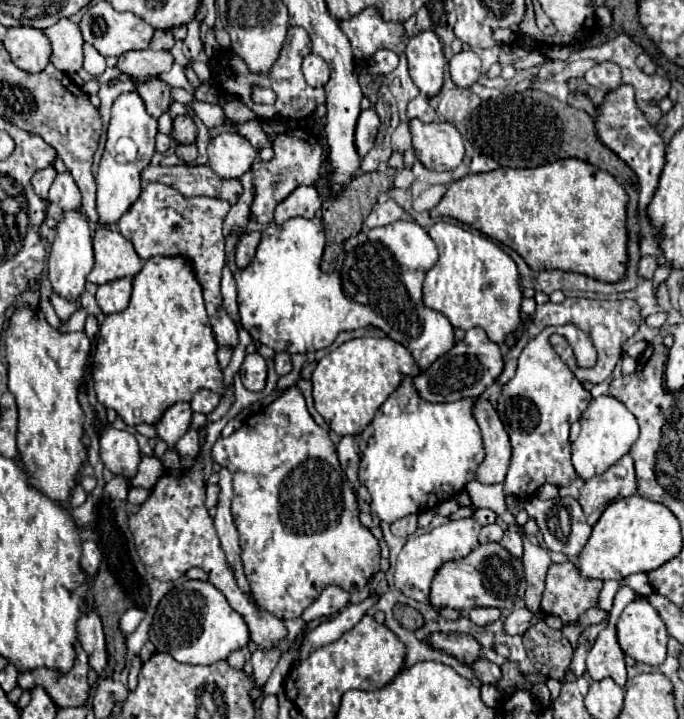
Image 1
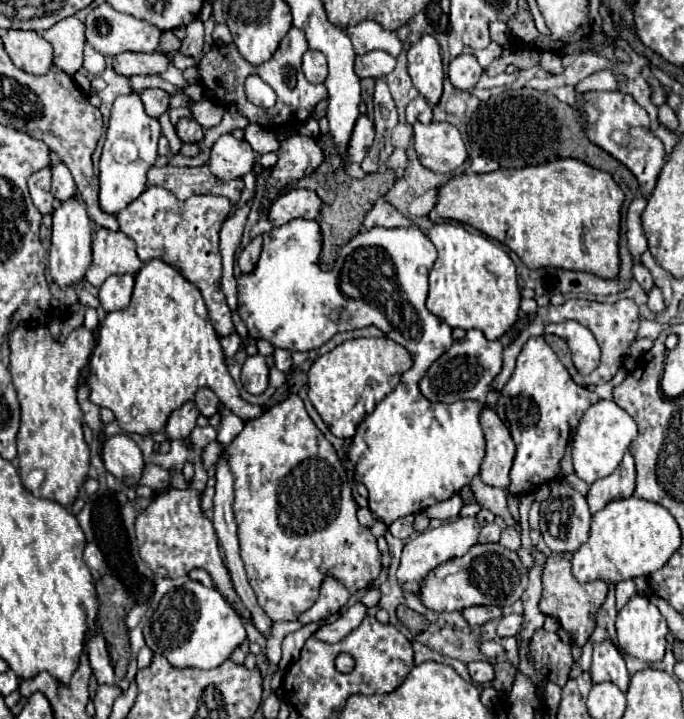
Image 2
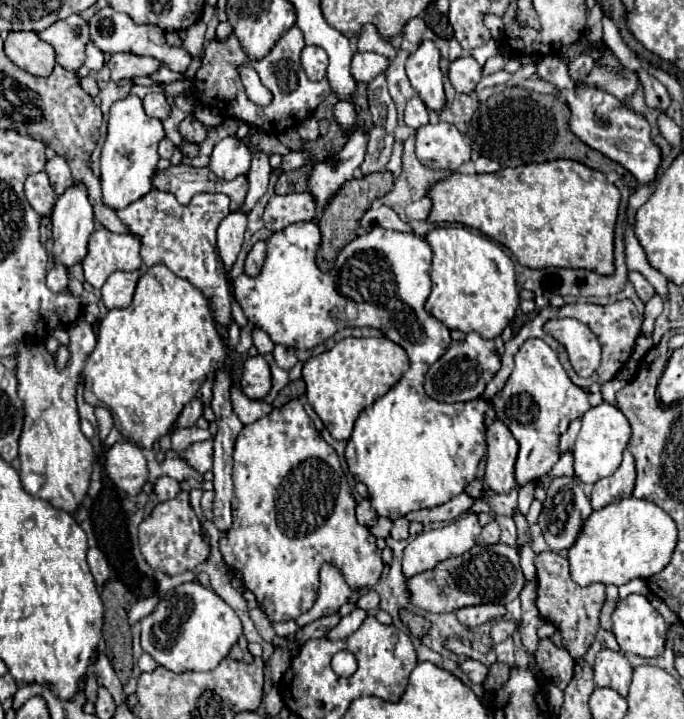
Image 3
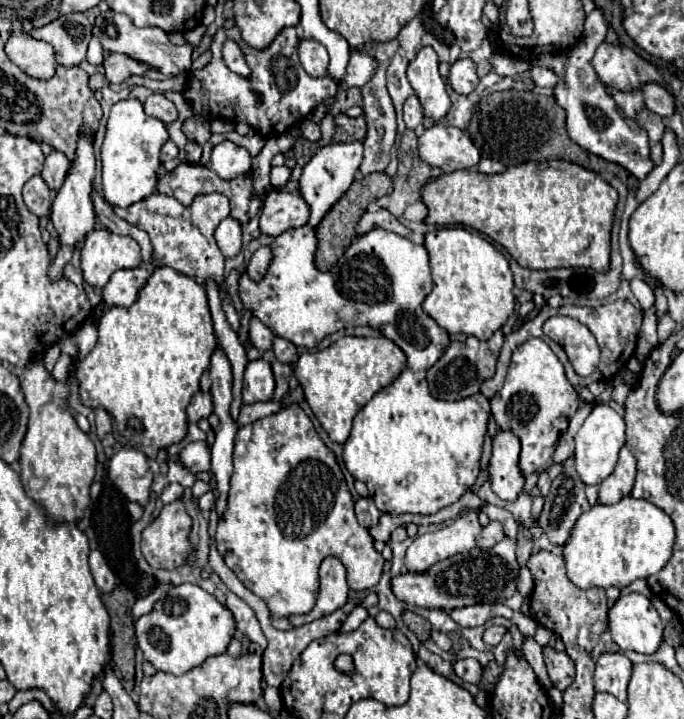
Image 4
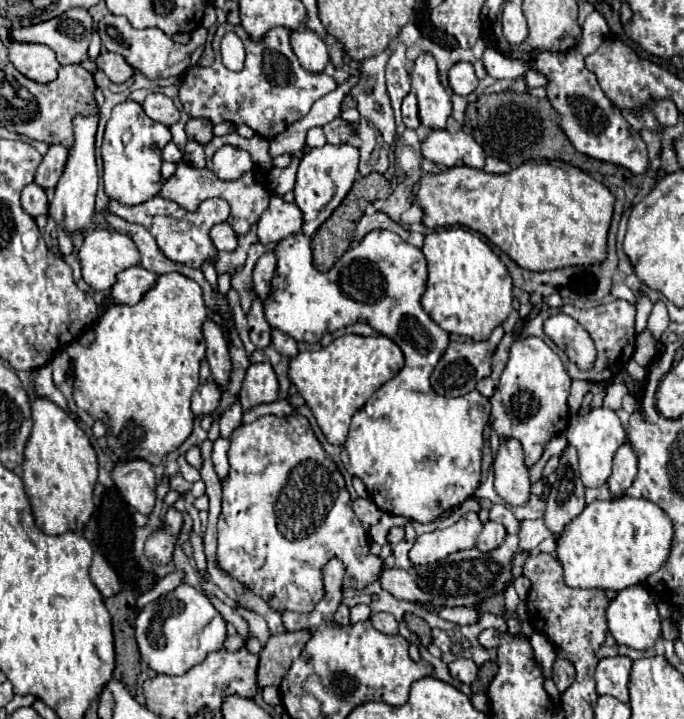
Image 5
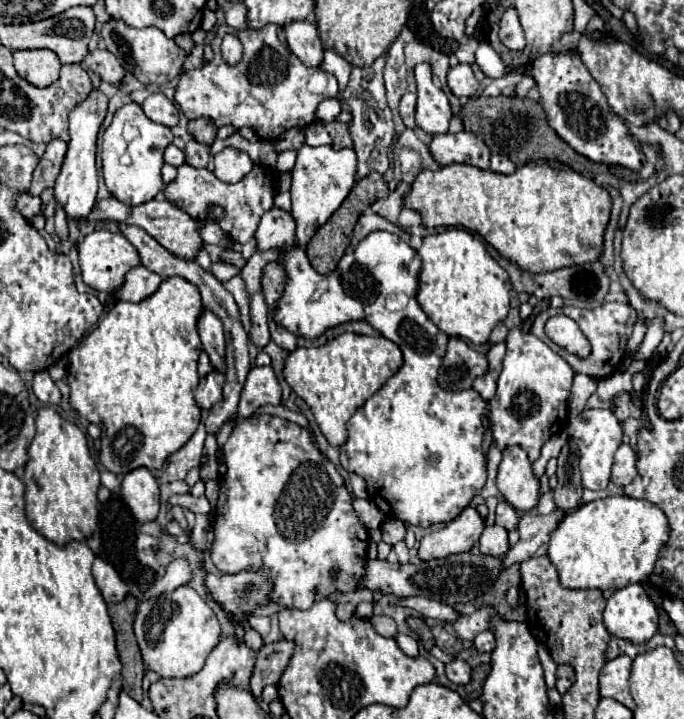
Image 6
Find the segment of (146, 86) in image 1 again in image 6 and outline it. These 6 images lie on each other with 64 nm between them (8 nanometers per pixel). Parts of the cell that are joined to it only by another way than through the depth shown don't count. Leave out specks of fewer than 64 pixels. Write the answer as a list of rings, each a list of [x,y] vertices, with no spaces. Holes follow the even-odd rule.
[[[156,92],[156,94],[150,94],[144,104],[144,114],[158,122],[158,124],[164,124],[164,126],[176,126],[178,124],[178,108],[174,106],[172,100],[168,100],[162,92]]]

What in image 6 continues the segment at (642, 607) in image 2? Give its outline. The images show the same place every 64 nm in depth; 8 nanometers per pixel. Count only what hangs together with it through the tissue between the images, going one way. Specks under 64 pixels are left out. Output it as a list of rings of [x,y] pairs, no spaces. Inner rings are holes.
[[[628,584],[608,600],[604,626],[616,638],[646,644],[658,632],[658,612],[640,584]]]

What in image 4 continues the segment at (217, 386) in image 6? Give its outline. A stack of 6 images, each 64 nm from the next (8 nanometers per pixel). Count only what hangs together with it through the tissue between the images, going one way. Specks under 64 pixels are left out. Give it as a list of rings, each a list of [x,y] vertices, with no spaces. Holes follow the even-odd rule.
[[[196,392],[192,402],[186,408],[188,422],[198,422],[200,418],[208,418],[212,414],[212,396],[204,392]]]

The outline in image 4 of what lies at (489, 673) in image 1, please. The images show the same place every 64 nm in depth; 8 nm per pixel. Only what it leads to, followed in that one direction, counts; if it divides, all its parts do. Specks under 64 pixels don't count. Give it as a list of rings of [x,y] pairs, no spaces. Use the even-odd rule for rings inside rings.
[[[466,658],[466,660],[458,660],[454,664],[454,672],[466,680],[466,682],[472,682],[472,684],[478,684],[480,678],[482,678],[482,666],[478,660],[474,658]]]

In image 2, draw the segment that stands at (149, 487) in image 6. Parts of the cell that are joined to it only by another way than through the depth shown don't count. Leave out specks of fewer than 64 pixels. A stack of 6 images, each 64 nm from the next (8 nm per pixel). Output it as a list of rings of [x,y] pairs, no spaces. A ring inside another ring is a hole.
[[[114,434],[102,446],[102,460],[110,474],[122,484],[138,484],[144,468],[144,458],[138,444],[128,434]]]

